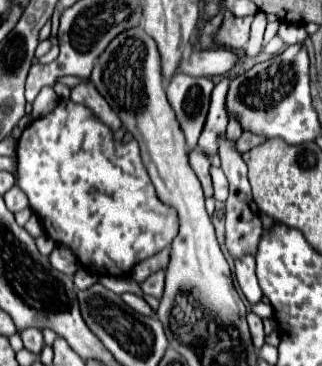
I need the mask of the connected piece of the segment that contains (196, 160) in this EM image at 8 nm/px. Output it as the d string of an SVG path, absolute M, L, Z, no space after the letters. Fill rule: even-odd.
M194 147L190 151L190 165L196 171L196 175L200 177L200 183L204 187L204 195L210 197L212 195L212 177L210 177L210 157L200 149Z

